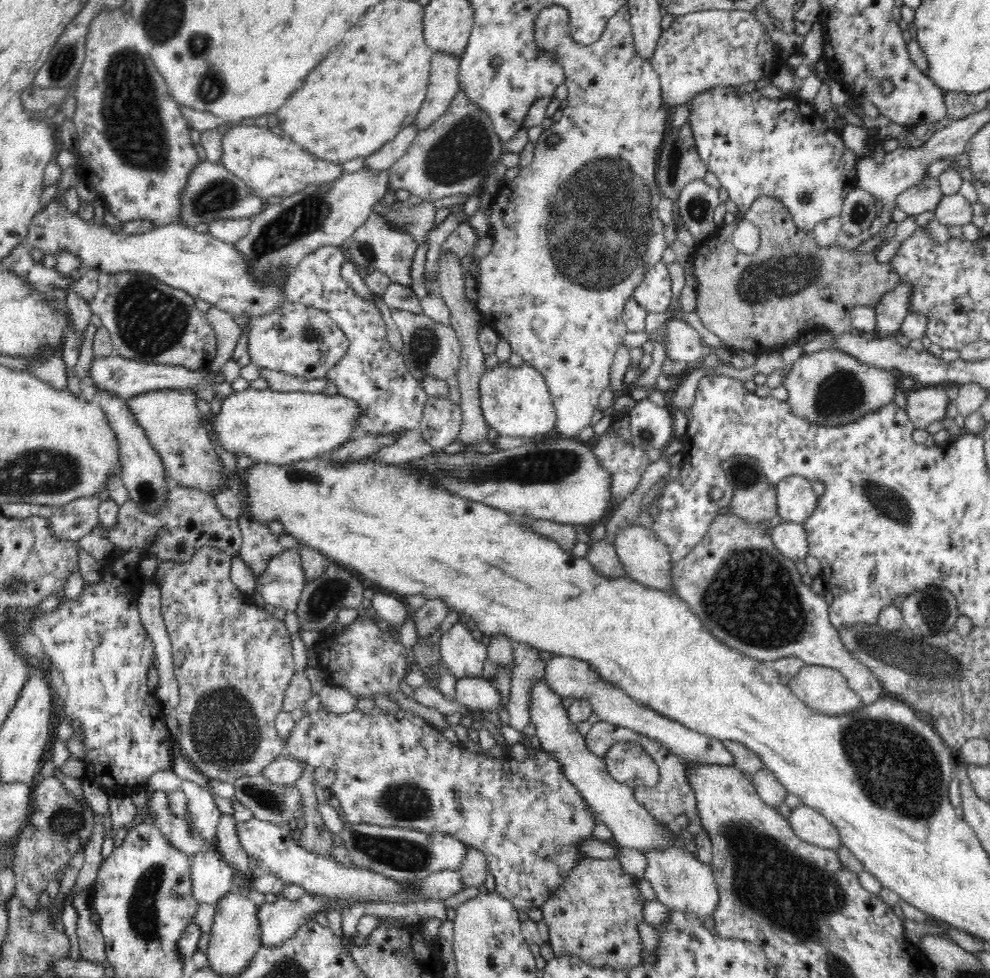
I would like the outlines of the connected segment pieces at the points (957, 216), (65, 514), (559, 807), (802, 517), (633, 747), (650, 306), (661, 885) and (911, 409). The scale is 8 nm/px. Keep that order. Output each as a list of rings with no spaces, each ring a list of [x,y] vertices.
[[[960,193],[950,196],[942,196],[942,200],[936,204],[934,210],[935,220],[944,226],[961,226],[972,221],[974,212],[971,203]]]
[[[84,496],[62,507],[53,507],[53,515],[48,518],[50,529],[58,539],[78,541],[82,536],[94,531],[99,522],[101,501],[97,496]]]
[[[321,706],[318,710],[304,715],[300,721],[295,722],[290,739],[285,746],[285,751],[290,758],[308,763],[314,768],[328,769],[336,773],[336,780],[334,780],[330,790],[336,800],[340,802],[340,806],[342,806],[342,812],[345,814],[344,821],[352,824],[377,824],[378,826],[410,828],[427,833],[441,832],[454,836],[457,840],[466,844],[468,848],[480,850],[487,859],[487,868],[494,876],[495,892],[509,900],[518,911],[527,911],[533,906],[540,909],[548,896],[554,894],[554,891],[562,884],[564,877],[577,865],[577,862],[586,858],[582,857],[582,853],[580,853],[580,844],[584,840],[590,840],[593,837],[592,830],[598,823],[597,819],[594,820],[590,817],[591,814],[588,812],[590,806],[586,804],[578,789],[564,777],[560,763],[550,753],[536,751],[529,747],[530,754],[523,762],[518,762],[518,760],[508,756],[496,758],[488,754],[474,754],[461,745],[454,746],[454,744],[450,744],[441,730],[435,729],[424,718],[415,716],[412,712],[406,712],[406,710],[389,712],[375,707],[370,712],[367,712],[366,710],[361,711],[356,707],[348,714],[333,714],[324,706]]]
[[[787,476],[776,484],[777,513],[781,522],[803,524],[816,510],[818,494],[807,478]]]
[[[620,741],[603,757],[611,778],[630,789],[655,787],[659,780],[659,767],[655,760],[636,742]]]
[[[658,262],[647,272],[643,282],[634,290],[633,298],[647,313],[666,312],[672,302],[672,284],[667,264]]]
[[[690,845],[688,848],[666,848],[666,850],[641,850],[646,857],[644,878],[650,882],[658,902],[669,909],[691,912],[704,918],[713,914],[718,906],[719,894],[711,865],[702,863]]]
[[[931,386],[906,392],[906,414],[915,429],[927,428],[934,420],[943,420],[950,401],[944,387]]]

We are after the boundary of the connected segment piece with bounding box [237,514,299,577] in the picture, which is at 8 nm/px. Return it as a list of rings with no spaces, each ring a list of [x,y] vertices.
[[[242,514],[237,521],[243,540],[238,555],[244,564],[249,566],[255,577],[264,572],[268,562],[278,553],[299,546],[297,540],[287,532],[284,531],[279,536],[272,535],[268,525],[252,522],[245,514]]]

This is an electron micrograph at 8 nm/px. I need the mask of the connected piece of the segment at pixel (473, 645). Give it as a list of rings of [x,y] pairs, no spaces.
[[[455,623],[444,634],[441,634],[439,649],[443,664],[457,679],[482,676],[482,668],[487,658],[487,646],[463,623]]]

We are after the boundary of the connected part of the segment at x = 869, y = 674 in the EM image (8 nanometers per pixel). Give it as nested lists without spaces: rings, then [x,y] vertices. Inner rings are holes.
[[[716,515],[702,540],[682,560],[672,564],[672,585],[674,592],[688,603],[711,635],[726,646],[770,664],[794,656],[806,665],[833,668],[841,672],[864,705],[873,704],[887,695],[876,673],[844,647],[838,629],[830,621],[824,595],[814,593],[804,584],[796,562],[776,550],[771,534],[768,534],[767,520],[748,523],[740,516]]]

